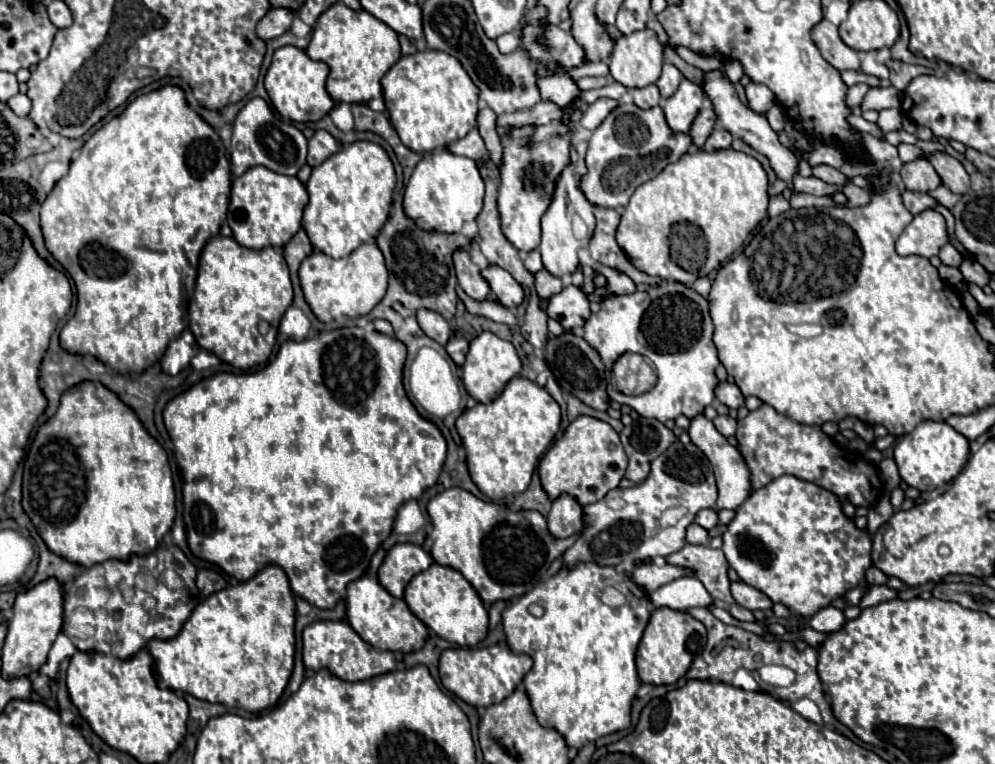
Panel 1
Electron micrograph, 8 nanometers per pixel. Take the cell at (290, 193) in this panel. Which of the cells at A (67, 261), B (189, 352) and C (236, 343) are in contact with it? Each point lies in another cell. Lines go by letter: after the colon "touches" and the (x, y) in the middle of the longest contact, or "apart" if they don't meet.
A: touches (229, 199)
B: apart
C: touches (254, 248)

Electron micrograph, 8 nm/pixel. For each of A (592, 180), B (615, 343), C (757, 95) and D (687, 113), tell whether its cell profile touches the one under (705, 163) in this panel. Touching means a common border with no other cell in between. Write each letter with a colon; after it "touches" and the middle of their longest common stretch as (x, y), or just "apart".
A: touches (655, 176)
B: touches (678, 282)
C: apart
D: apart

